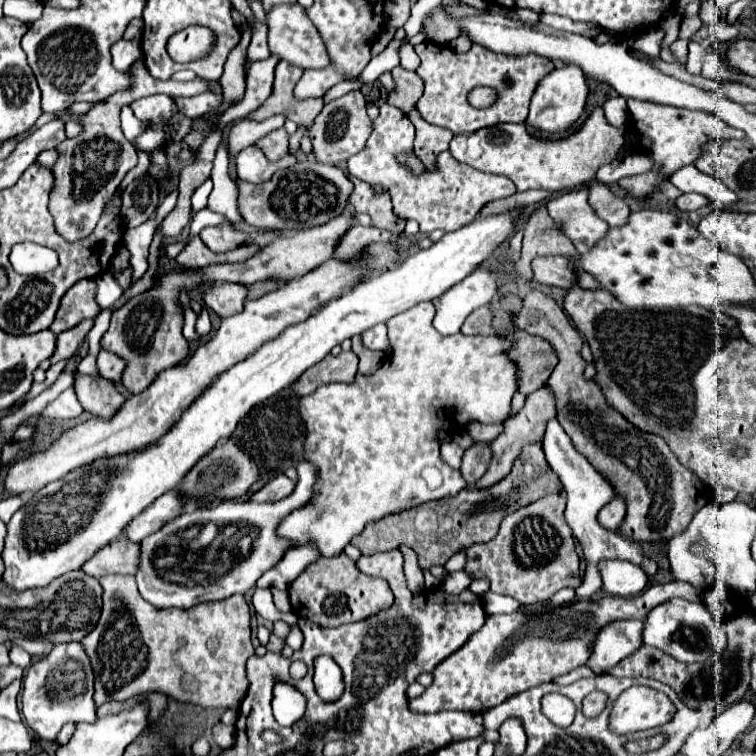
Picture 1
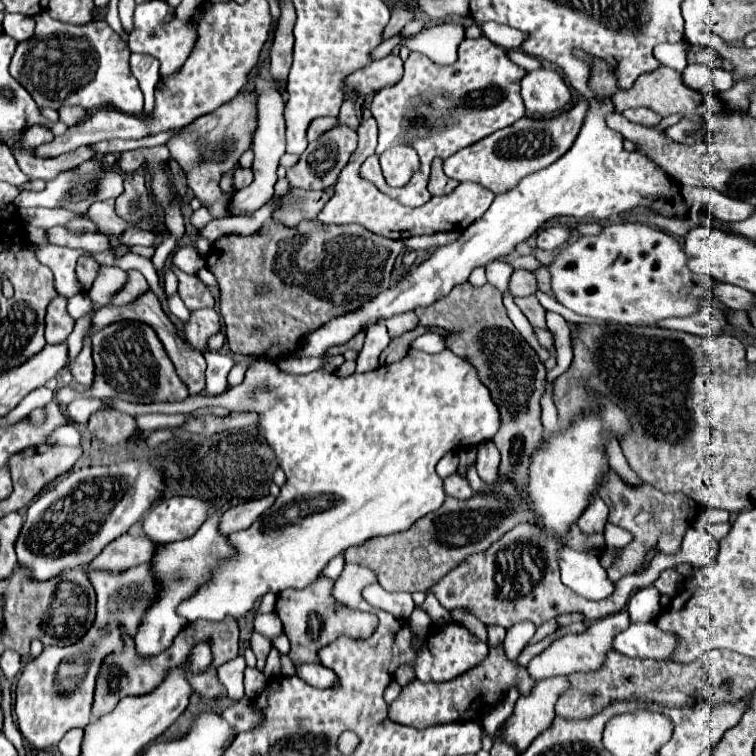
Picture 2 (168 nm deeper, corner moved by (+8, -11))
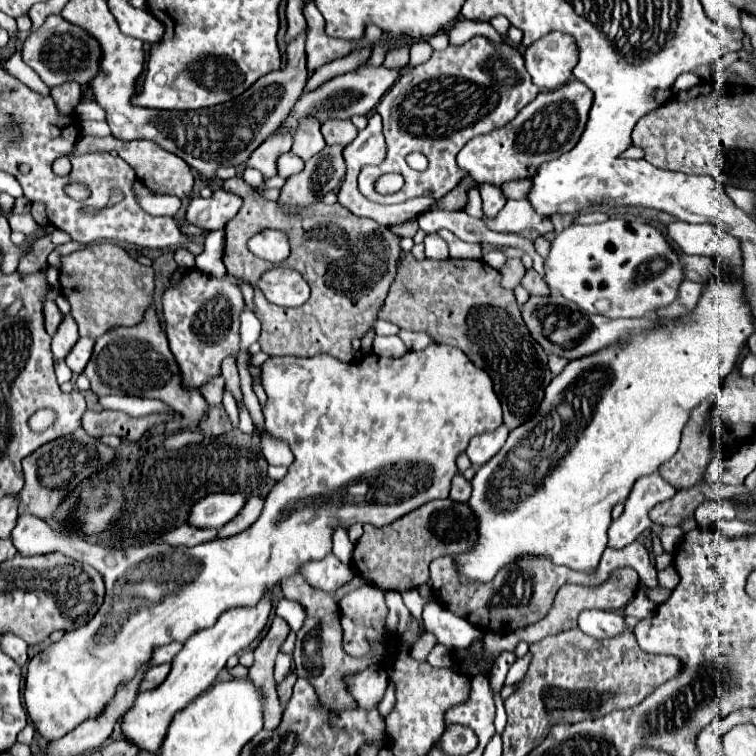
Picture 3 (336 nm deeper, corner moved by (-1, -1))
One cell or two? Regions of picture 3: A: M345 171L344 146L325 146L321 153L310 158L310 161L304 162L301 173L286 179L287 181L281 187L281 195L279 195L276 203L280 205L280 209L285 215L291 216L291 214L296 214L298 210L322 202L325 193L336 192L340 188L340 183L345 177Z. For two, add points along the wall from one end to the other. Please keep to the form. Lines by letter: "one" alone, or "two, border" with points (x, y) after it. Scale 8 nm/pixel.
A: one

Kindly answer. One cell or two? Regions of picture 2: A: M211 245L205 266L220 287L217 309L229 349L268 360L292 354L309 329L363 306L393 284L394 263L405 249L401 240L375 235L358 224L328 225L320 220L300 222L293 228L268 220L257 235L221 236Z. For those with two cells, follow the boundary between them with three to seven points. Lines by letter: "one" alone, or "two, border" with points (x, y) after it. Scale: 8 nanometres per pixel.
A: one

